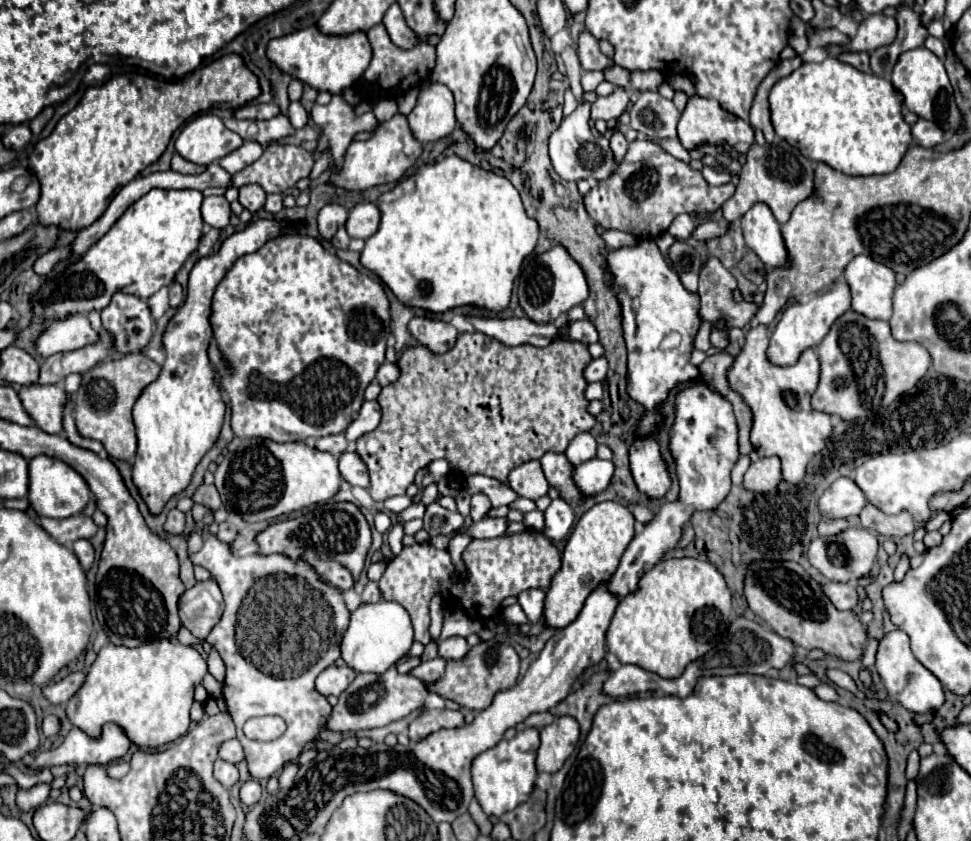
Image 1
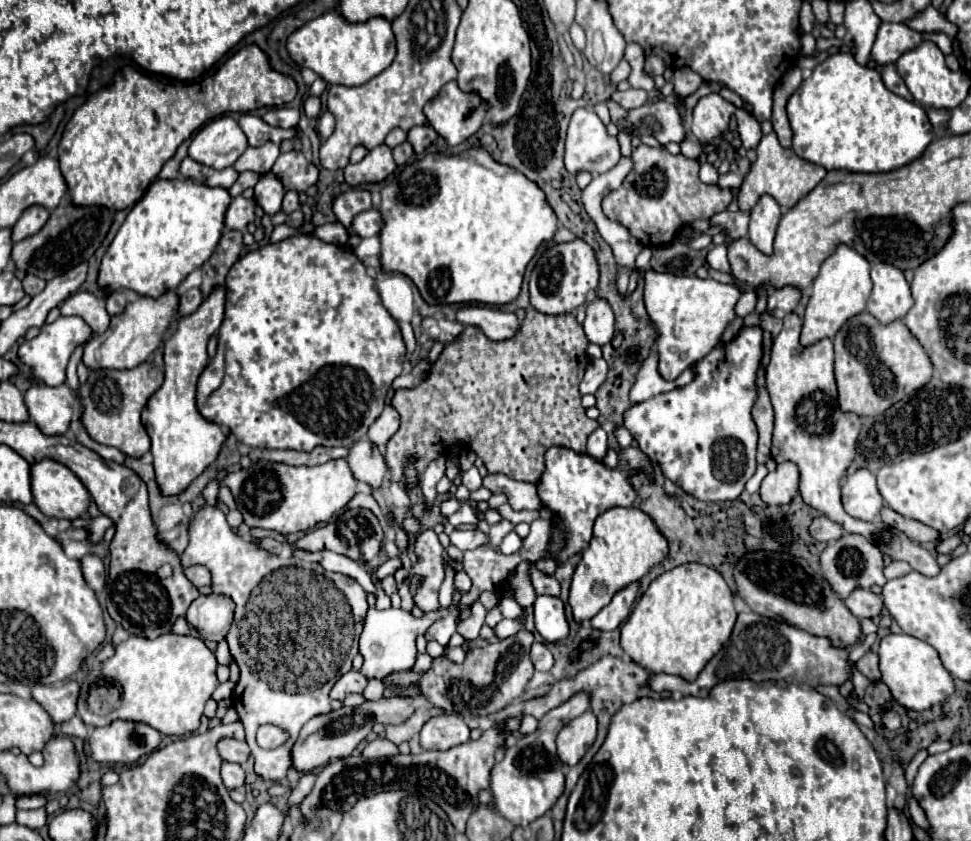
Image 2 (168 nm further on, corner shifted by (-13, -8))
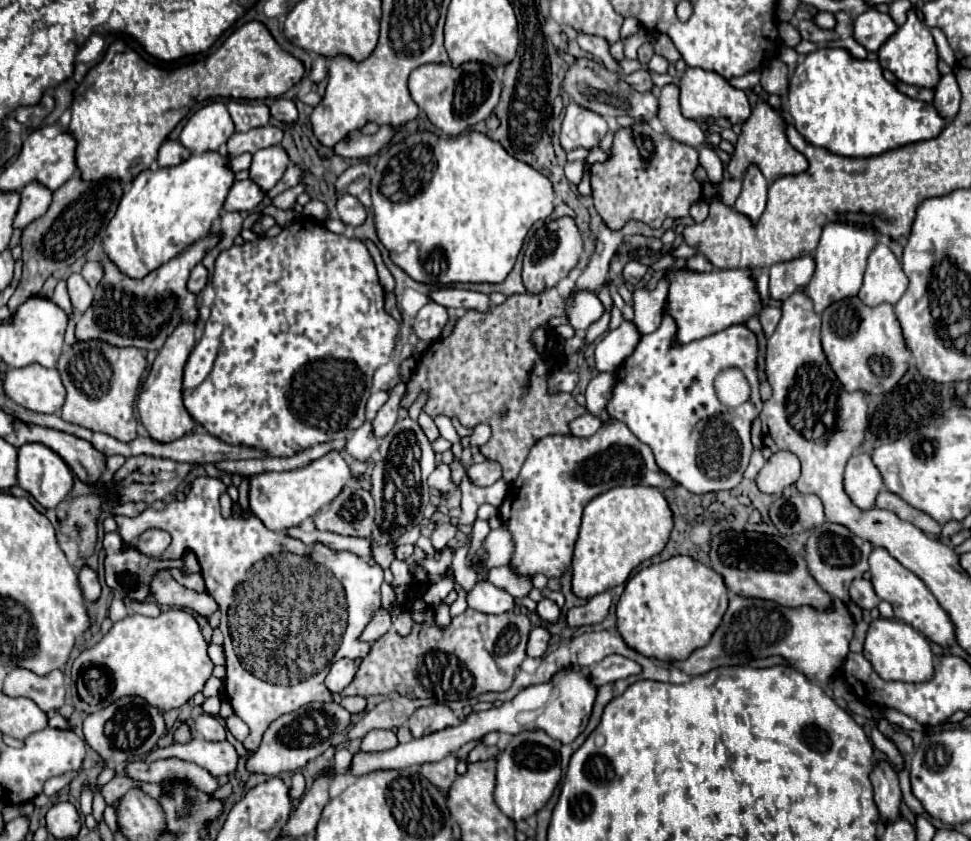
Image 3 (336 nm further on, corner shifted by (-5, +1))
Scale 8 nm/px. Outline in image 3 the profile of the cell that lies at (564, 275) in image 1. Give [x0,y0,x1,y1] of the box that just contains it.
[523,217,583,295]

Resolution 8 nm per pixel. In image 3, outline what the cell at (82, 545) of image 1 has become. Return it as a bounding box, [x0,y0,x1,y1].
[79,565,101,601]

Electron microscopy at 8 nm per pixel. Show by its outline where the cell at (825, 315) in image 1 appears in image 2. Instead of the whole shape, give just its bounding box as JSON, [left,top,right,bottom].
[801,244,871,346]

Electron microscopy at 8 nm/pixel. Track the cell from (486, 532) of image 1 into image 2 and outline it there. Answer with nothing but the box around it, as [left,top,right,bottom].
[449,530,489,550]

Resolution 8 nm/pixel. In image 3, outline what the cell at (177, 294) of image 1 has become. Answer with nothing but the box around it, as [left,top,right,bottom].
[187,263,207,293]

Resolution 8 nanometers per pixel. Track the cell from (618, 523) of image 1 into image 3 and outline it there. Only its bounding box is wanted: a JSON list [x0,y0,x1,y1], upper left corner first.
[571,487,673,599]

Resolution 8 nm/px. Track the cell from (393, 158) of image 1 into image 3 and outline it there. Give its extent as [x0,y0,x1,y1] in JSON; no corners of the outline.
[333,125,395,159]

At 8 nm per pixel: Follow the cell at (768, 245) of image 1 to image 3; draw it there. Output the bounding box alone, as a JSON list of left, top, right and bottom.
[735,165,769,225]

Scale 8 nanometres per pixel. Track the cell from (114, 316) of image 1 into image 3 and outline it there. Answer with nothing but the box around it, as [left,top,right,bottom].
[81,263,103,289]

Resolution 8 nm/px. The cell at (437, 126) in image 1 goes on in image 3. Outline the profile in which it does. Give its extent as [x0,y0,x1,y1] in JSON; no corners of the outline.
[409,63,503,135]

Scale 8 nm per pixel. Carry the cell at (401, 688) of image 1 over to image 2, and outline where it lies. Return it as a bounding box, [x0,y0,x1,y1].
[291,696,413,774]

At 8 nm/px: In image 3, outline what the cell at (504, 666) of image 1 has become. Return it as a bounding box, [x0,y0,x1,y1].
[341,585,531,703]

